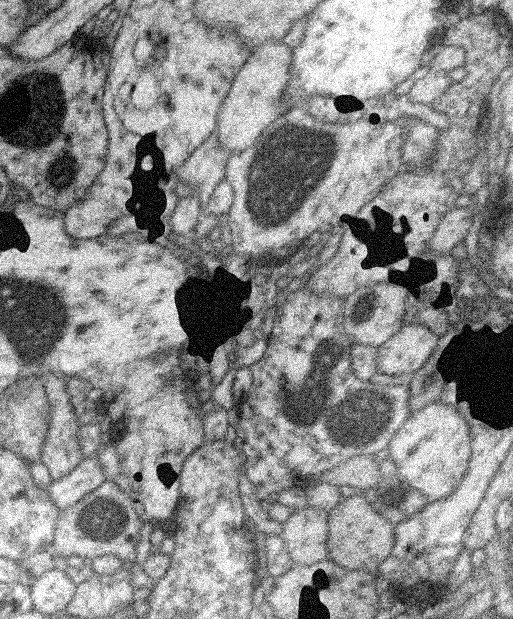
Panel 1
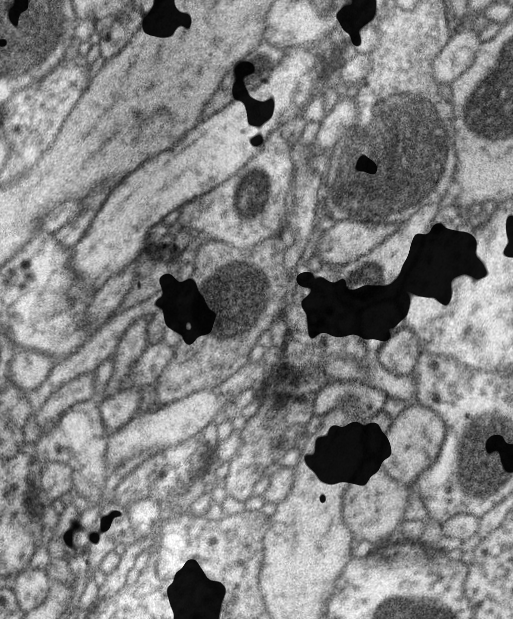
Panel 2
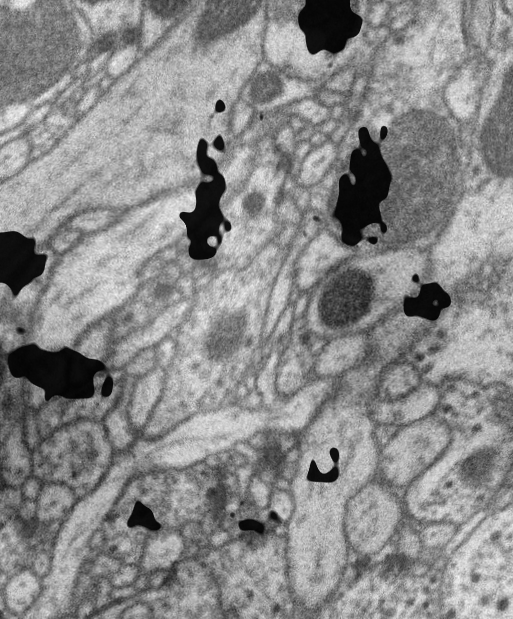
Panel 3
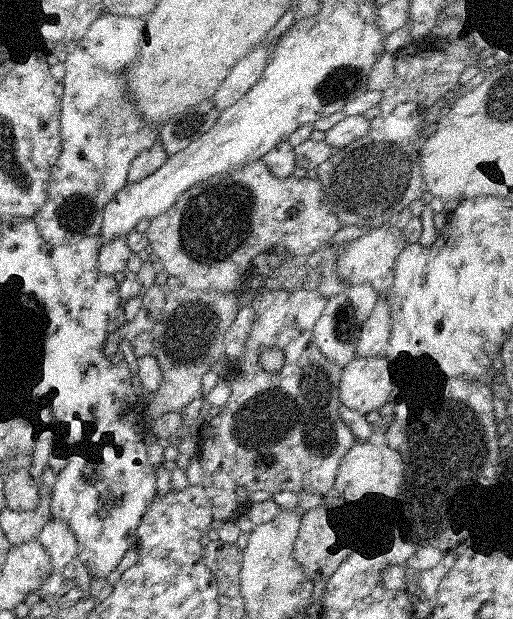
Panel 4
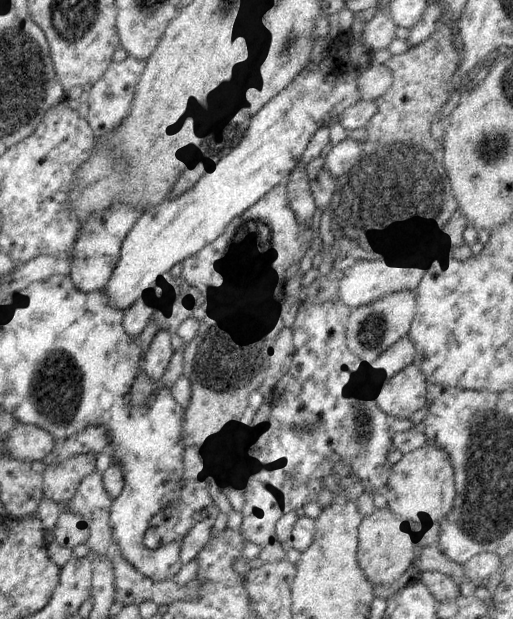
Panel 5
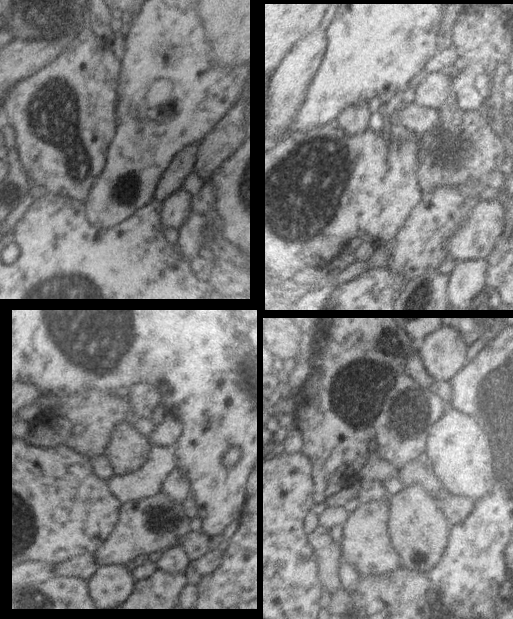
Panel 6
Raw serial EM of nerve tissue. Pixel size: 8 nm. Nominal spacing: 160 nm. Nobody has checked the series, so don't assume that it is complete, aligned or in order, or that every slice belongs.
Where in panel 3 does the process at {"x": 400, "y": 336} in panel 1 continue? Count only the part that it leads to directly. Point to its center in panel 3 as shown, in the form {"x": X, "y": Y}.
{"x": 402, "y": 380}

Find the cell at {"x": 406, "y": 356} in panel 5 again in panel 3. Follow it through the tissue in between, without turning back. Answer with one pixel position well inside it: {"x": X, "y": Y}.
{"x": 342, "y": 354}

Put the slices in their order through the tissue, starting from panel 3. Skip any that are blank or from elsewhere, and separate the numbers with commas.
3, 2, 5, 4, 6, 1

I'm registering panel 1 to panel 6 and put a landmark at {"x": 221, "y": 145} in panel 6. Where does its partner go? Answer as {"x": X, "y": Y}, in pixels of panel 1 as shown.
{"x": 215, "y": 155}

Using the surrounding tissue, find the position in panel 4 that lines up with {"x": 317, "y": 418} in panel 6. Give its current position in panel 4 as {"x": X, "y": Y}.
{"x": 219, "y": 449}

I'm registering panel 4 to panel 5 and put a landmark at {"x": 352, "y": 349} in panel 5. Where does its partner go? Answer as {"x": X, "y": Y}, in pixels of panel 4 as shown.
{"x": 317, "y": 335}

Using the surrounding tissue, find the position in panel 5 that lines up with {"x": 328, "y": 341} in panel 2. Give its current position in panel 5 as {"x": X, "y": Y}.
{"x": 327, "y": 393}

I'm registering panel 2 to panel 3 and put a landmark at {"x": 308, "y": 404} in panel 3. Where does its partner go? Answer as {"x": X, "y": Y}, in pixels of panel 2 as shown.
{"x": 327, "y": 365}

